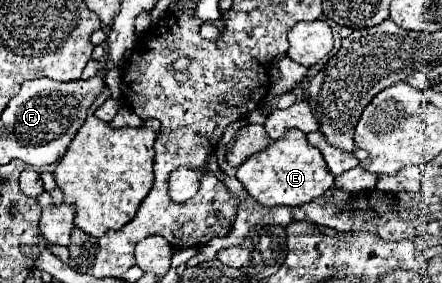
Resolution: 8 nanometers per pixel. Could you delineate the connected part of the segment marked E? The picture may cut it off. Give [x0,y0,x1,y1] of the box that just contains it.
[236,130,334,208]

